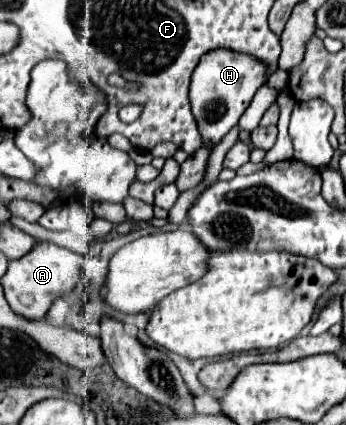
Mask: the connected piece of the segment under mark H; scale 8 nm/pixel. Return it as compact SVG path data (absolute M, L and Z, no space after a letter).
M216 48L200 58L190 84L190 104L192 114L198 122L198 130L204 146L216 146L222 136L238 124L238 118L248 108L252 96L264 82L264 64L256 62L252 56L234 54L232 50Z

